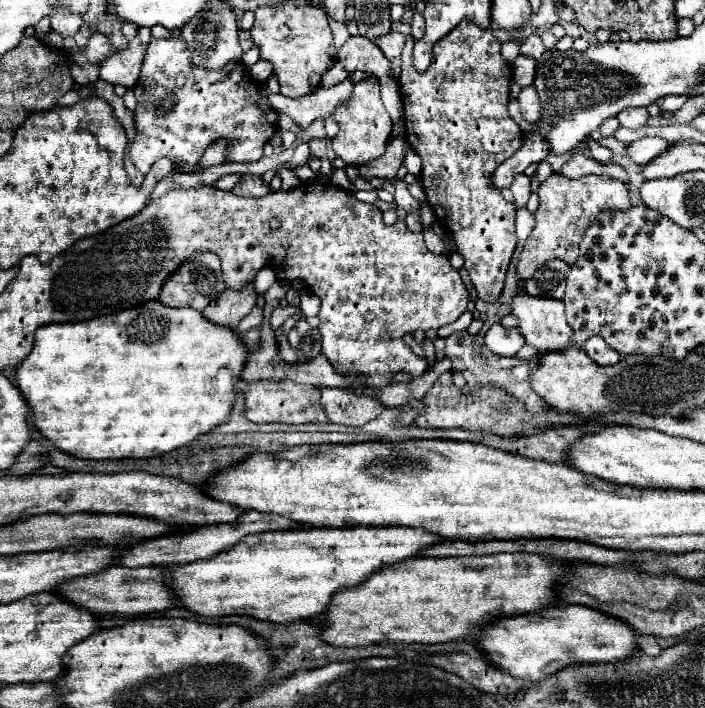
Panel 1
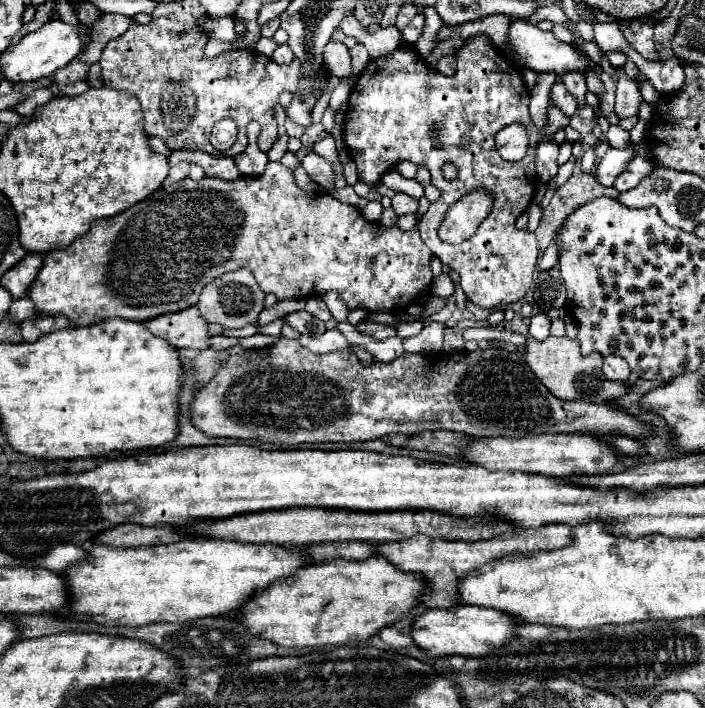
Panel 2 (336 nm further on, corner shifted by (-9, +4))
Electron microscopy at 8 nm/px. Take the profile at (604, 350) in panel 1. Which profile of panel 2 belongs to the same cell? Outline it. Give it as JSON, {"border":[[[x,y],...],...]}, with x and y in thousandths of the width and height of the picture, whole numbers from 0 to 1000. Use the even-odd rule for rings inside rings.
{"border":[[[865,500],[865,503],[857,503],[857,517],[854,517],[860,534],[865,537],[879,537],[879,540],[888,540],[894,534],[894,520],[891,520],[891,511],[874,500]]]}

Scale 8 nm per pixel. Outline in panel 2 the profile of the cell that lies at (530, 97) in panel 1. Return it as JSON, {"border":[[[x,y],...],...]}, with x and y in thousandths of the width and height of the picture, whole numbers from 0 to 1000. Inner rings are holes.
{"border":[[[786,116],[783,127],[780,127],[780,141],[783,141],[786,150],[791,150],[791,153],[800,158],[800,164],[806,164],[806,167],[814,164],[814,158],[817,158],[817,144],[814,144],[814,138],[806,133],[806,127],[800,124],[797,116]]]}

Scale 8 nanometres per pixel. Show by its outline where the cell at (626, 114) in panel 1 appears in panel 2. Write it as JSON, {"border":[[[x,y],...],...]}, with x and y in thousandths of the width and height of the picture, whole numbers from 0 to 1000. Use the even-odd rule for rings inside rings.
{"border":[[[882,105],[877,110],[877,124],[874,124],[874,153],[871,153],[874,164],[877,167],[902,164],[908,147],[911,147],[911,133],[908,133],[902,116],[896,116],[896,110]]]}

